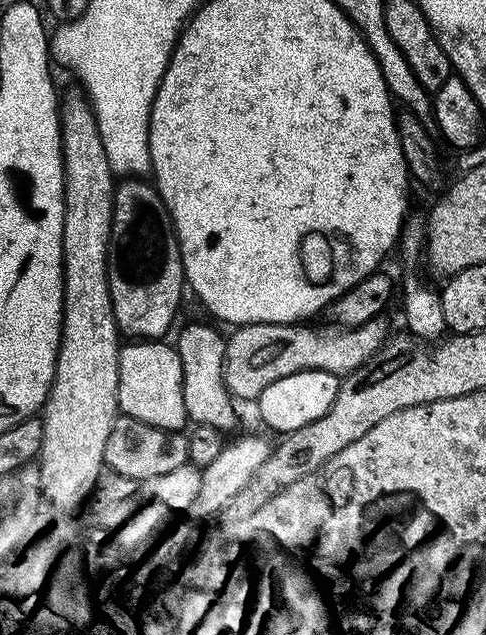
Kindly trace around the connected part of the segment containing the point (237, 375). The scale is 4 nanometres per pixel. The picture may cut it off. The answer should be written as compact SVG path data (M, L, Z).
M380 318L367 321L358 327L316 331L309 325L297 323L246 323L225 341L225 389L234 400L255 401L275 381L291 377L291 373L326 371L338 377L350 375L363 365L386 341L387 330Z

